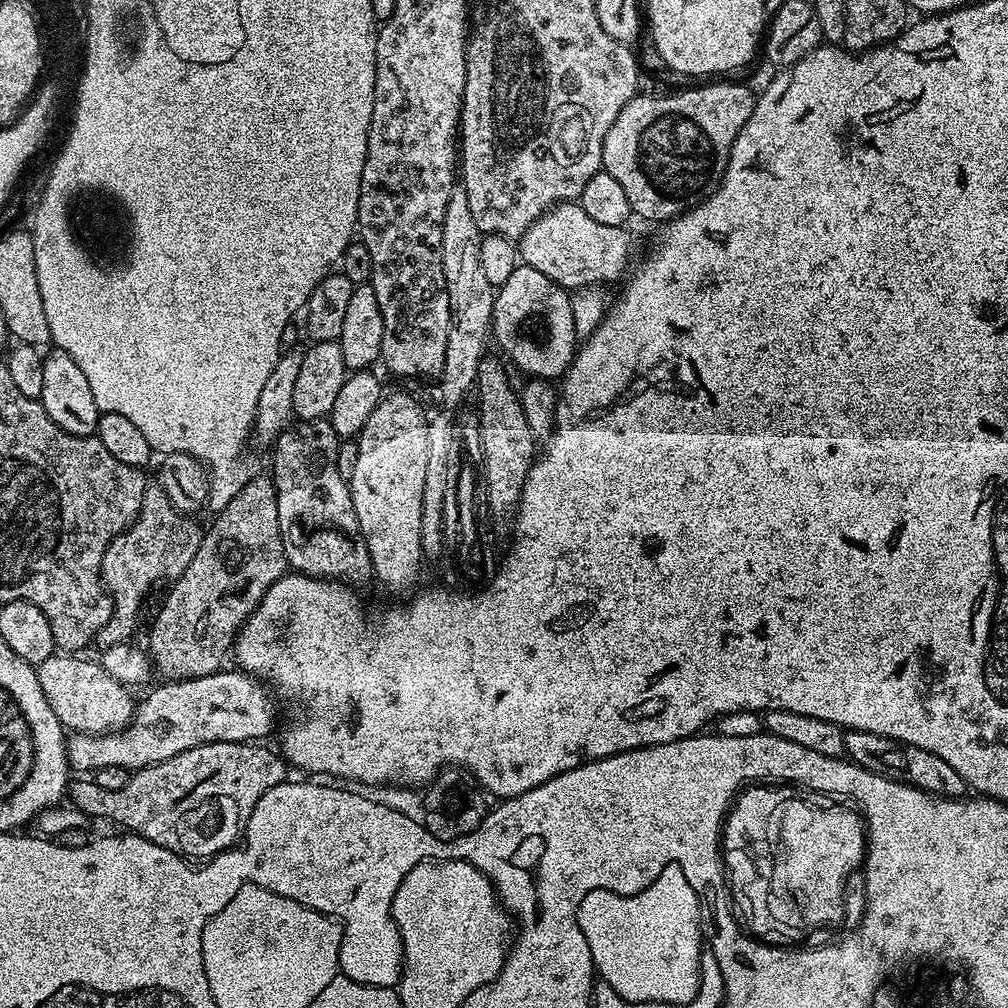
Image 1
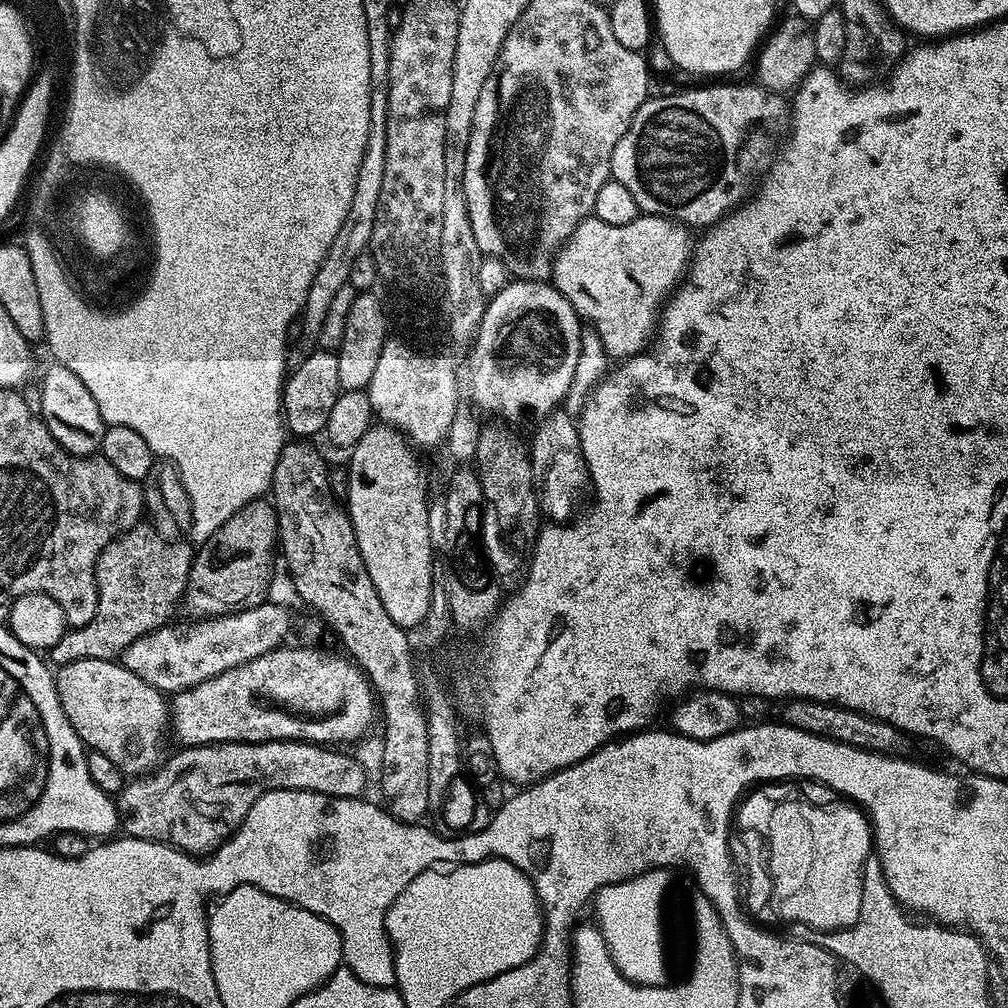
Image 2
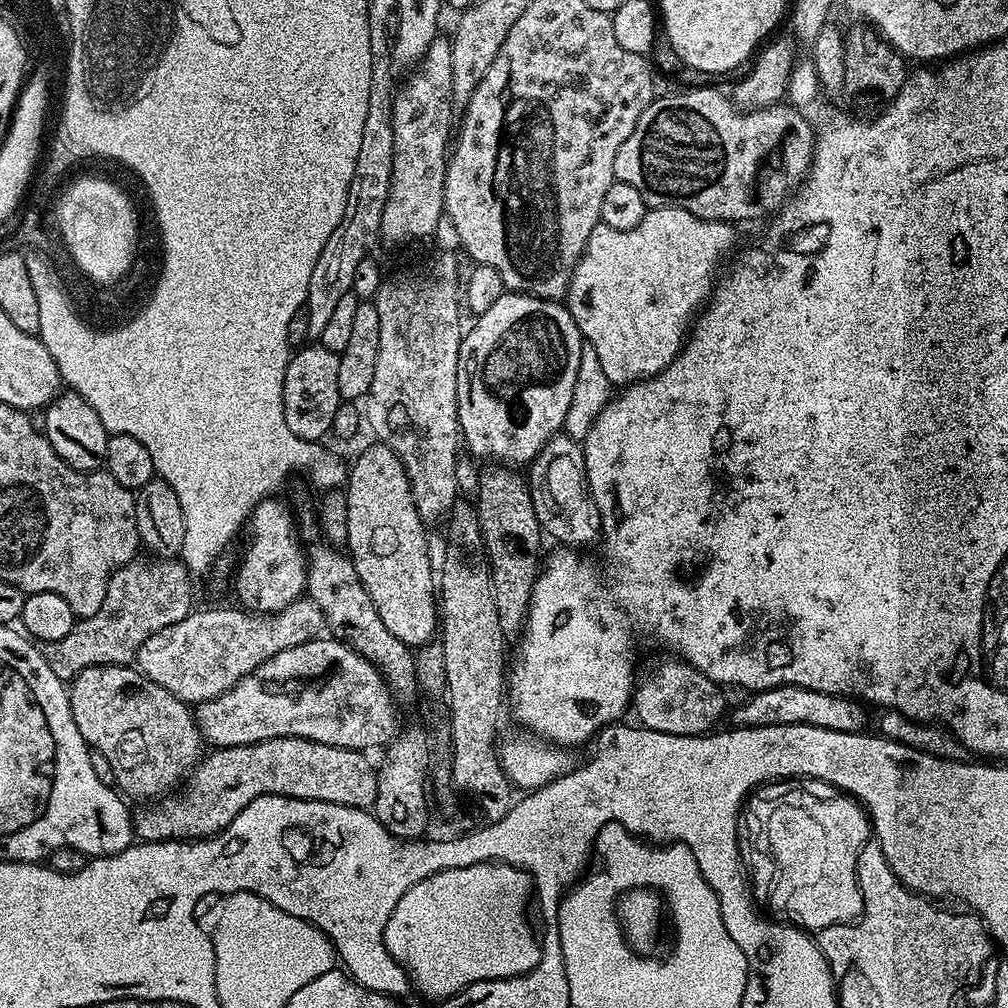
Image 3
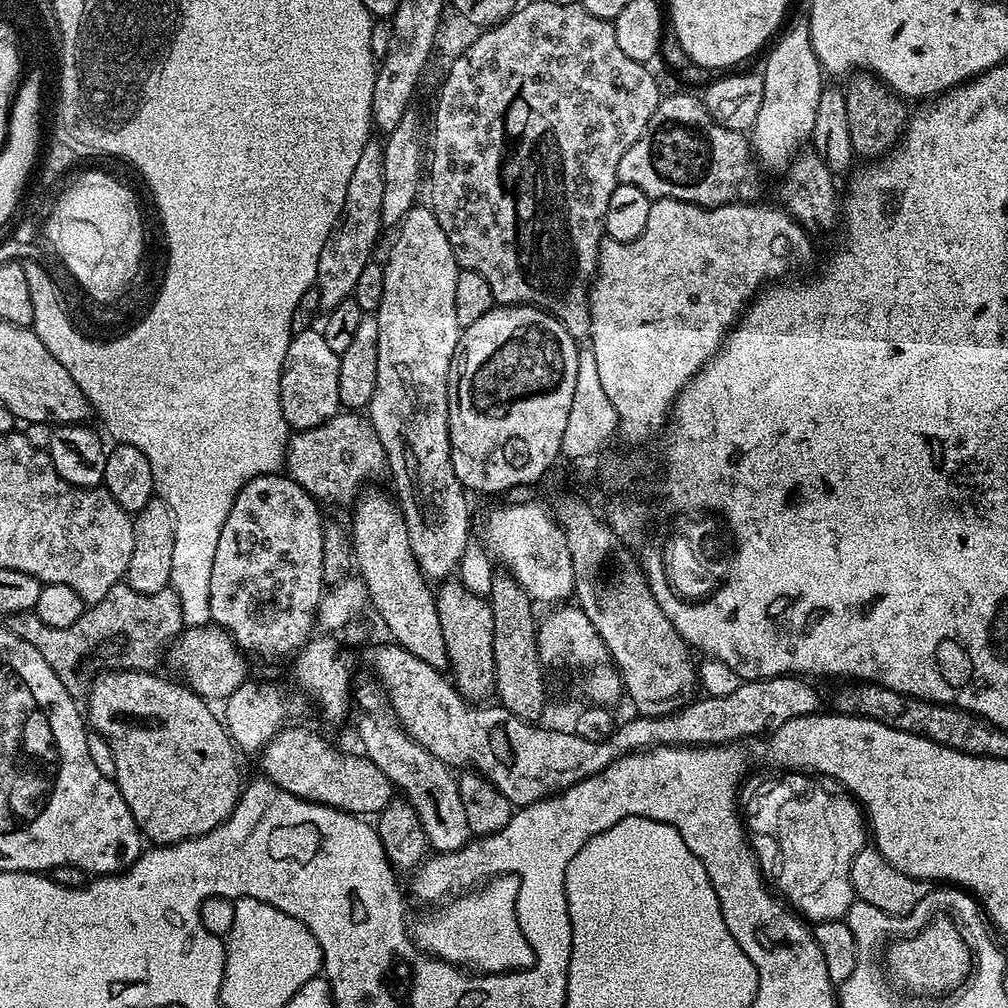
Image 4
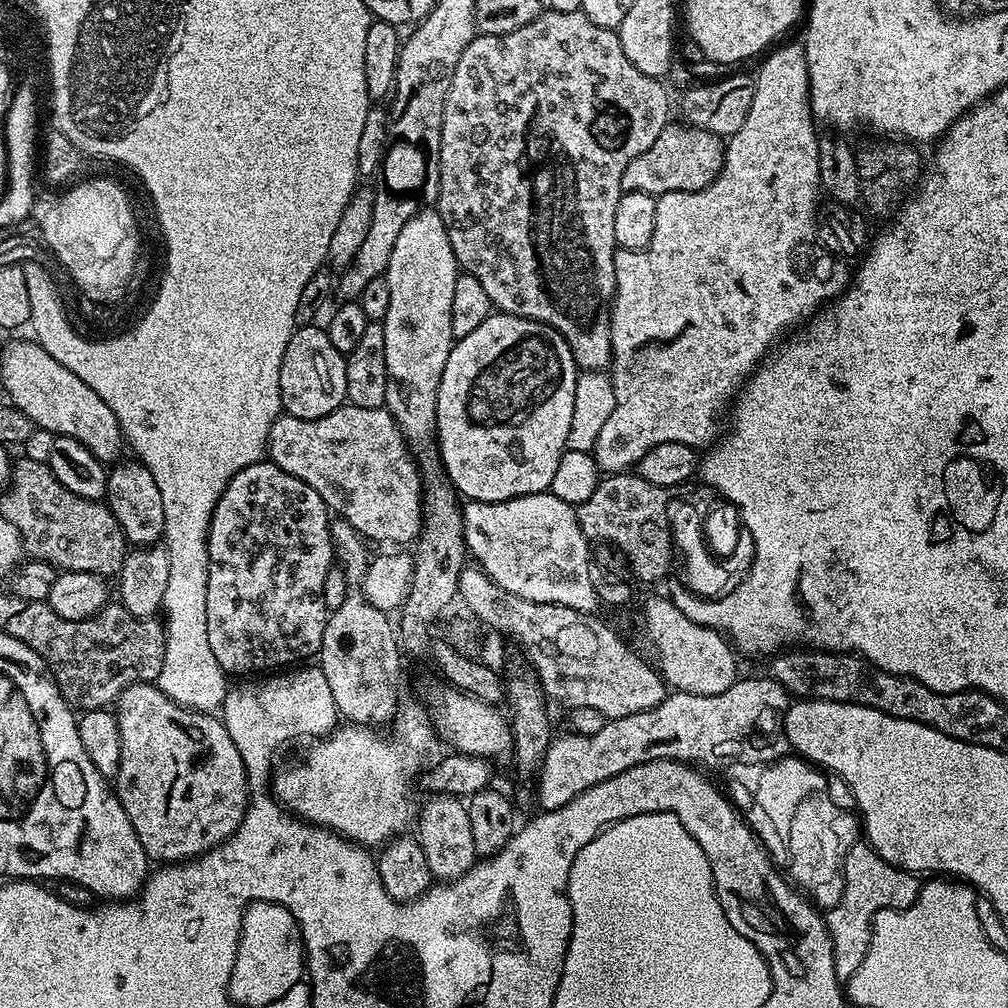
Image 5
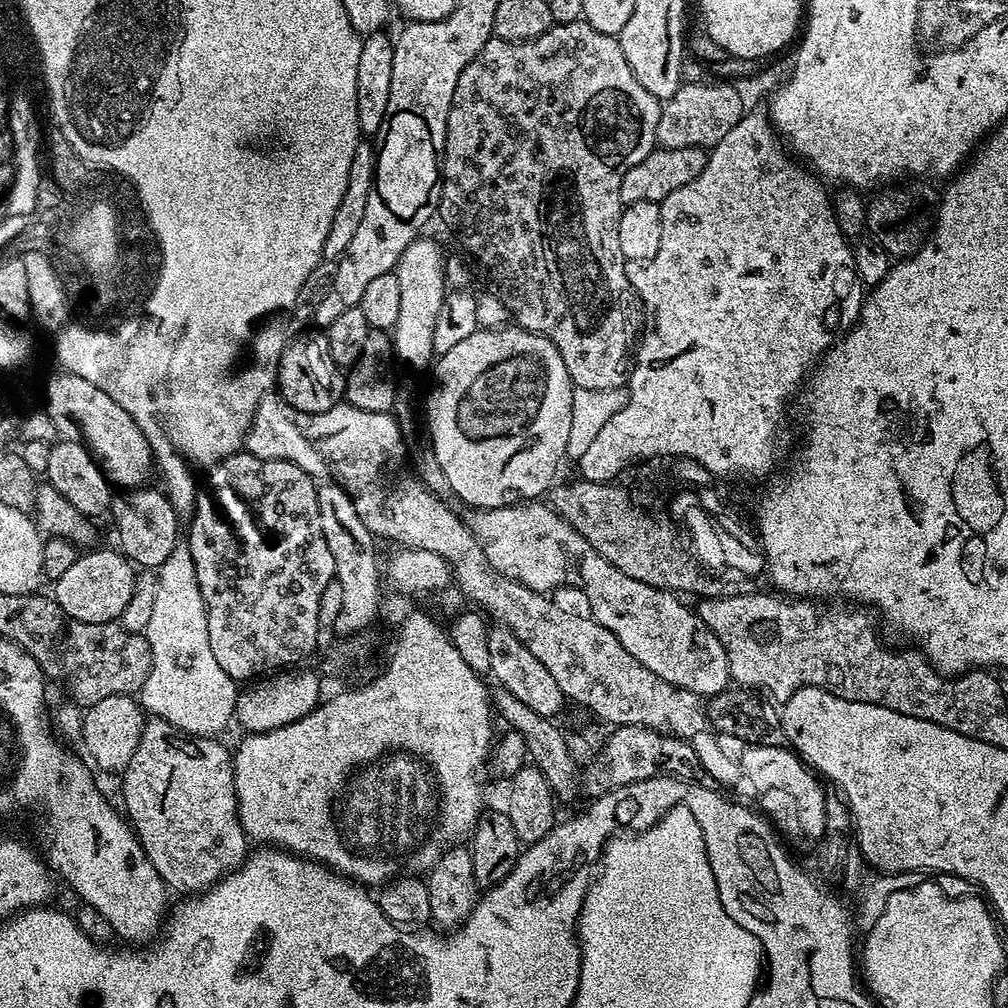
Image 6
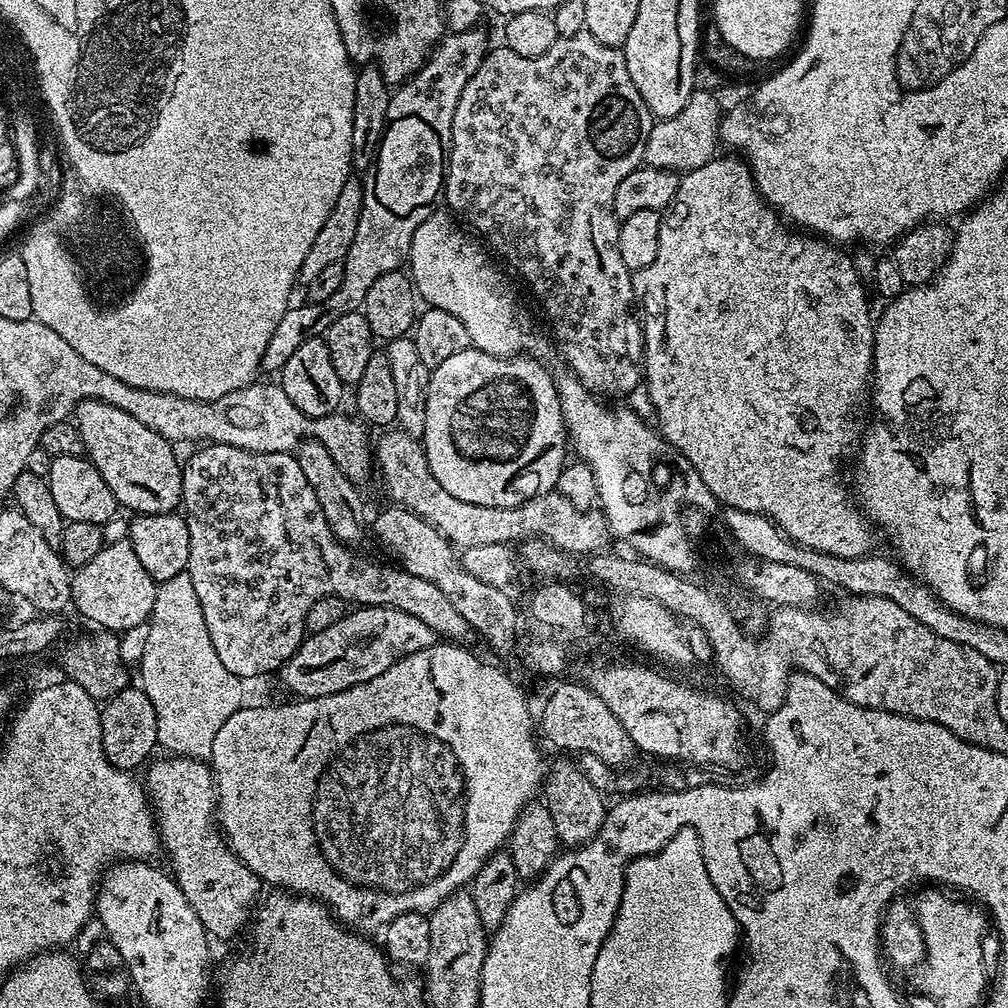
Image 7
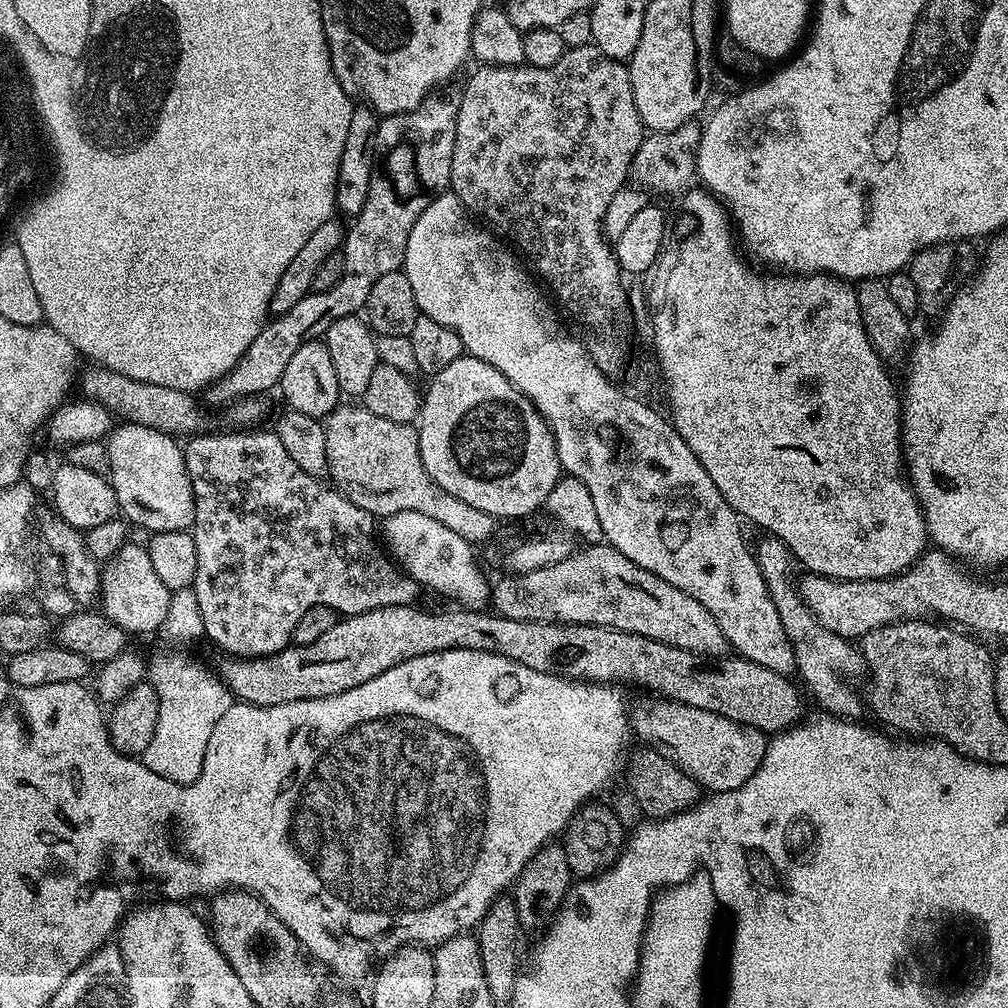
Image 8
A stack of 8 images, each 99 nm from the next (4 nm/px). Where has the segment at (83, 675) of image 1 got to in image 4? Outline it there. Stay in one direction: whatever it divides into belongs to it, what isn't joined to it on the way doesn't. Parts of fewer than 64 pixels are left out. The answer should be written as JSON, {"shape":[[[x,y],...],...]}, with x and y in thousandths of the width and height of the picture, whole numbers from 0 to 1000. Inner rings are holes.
{"shape":[[[116,665],[100,667],[87,685],[85,714],[90,725],[100,730],[113,748],[113,777],[135,820],[144,834],[155,839],[176,837],[203,829],[229,810],[238,792],[240,777],[234,763],[235,743],[219,711],[209,706],[207,695],[195,690],[188,682],[178,683],[167,675],[158,675],[150,666]]]}

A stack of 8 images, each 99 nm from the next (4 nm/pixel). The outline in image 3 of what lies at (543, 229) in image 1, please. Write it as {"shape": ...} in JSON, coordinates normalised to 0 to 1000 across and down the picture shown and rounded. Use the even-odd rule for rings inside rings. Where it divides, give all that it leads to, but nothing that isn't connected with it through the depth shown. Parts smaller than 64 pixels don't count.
{"shape":[[[644,206],[629,228],[609,228],[609,224],[596,221],[585,228],[579,251],[567,267],[562,305],[576,334],[589,343],[607,382],[622,383],[652,373],[675,350],[692,311],[706,292],[714,261],[727,253],[730,230],[726,226],[725,221],[697,218],[676,206]]]}

